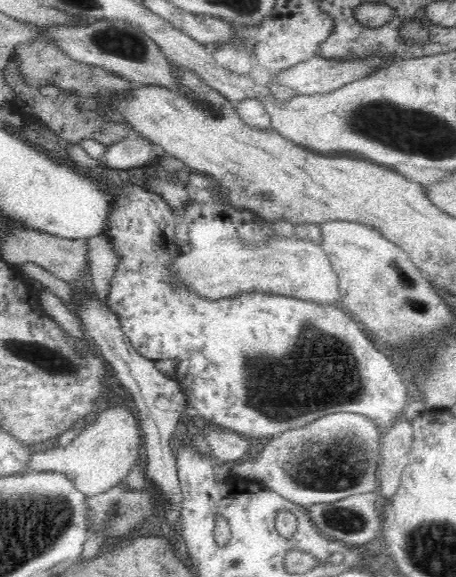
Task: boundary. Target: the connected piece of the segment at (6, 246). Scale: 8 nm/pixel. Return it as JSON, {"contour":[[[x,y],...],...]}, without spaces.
{"contour":[[[11,226],[6,228],[6,238],[2,244],[2,258],[10,265],[20,265],[22,262],[33,262],[44,267],[48,272],[66,283],[83,284],[86,278],[91,277],[89,272],[88,243],[84,239],[60,238],[22,227]]]}

